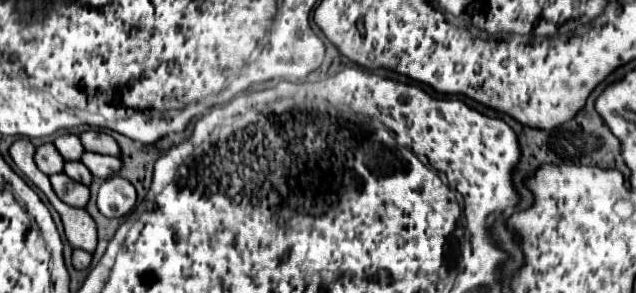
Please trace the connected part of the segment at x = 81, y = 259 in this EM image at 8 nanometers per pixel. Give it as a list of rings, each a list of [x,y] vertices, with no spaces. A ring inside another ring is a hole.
[[[73,249],[71,261],[73,261],[73,267],[75,267],[75,269],[85,269],[85,267],[89,267],[89,263],[91,263],[91,253],[81,251],[81,249]]]

